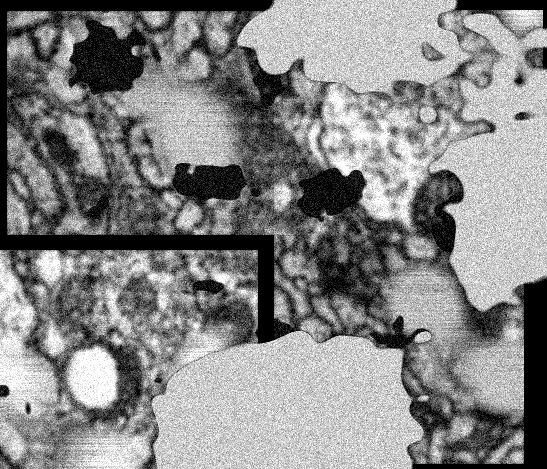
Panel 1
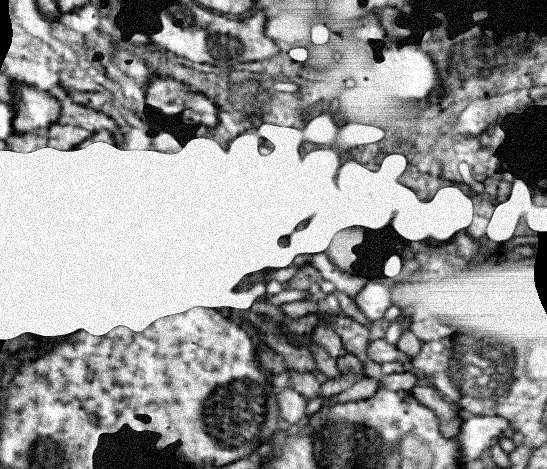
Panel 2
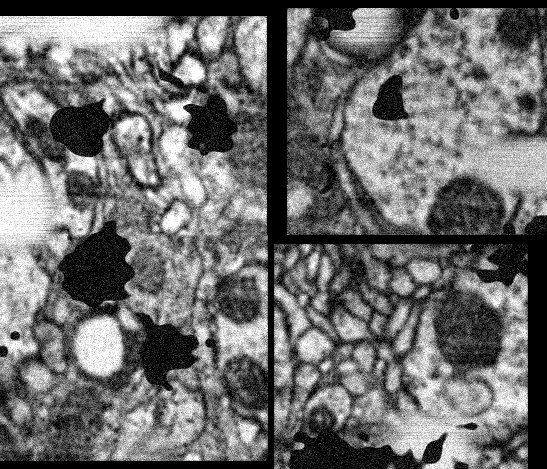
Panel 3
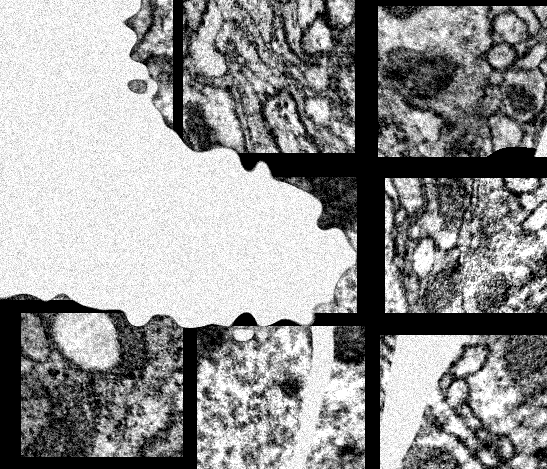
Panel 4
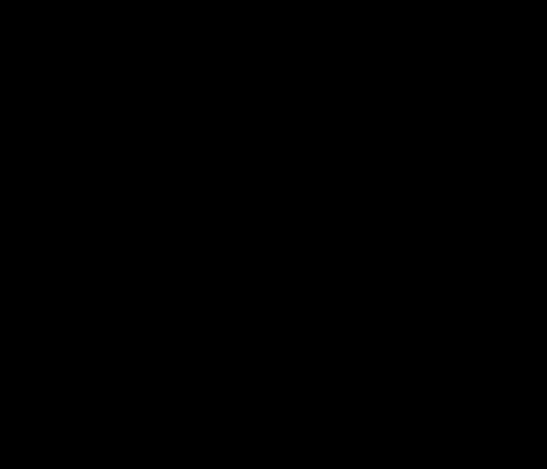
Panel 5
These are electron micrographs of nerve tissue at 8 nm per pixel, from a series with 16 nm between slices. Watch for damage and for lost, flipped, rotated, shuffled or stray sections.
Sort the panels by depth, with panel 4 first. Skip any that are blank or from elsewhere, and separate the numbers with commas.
4, 1, 2, 3

